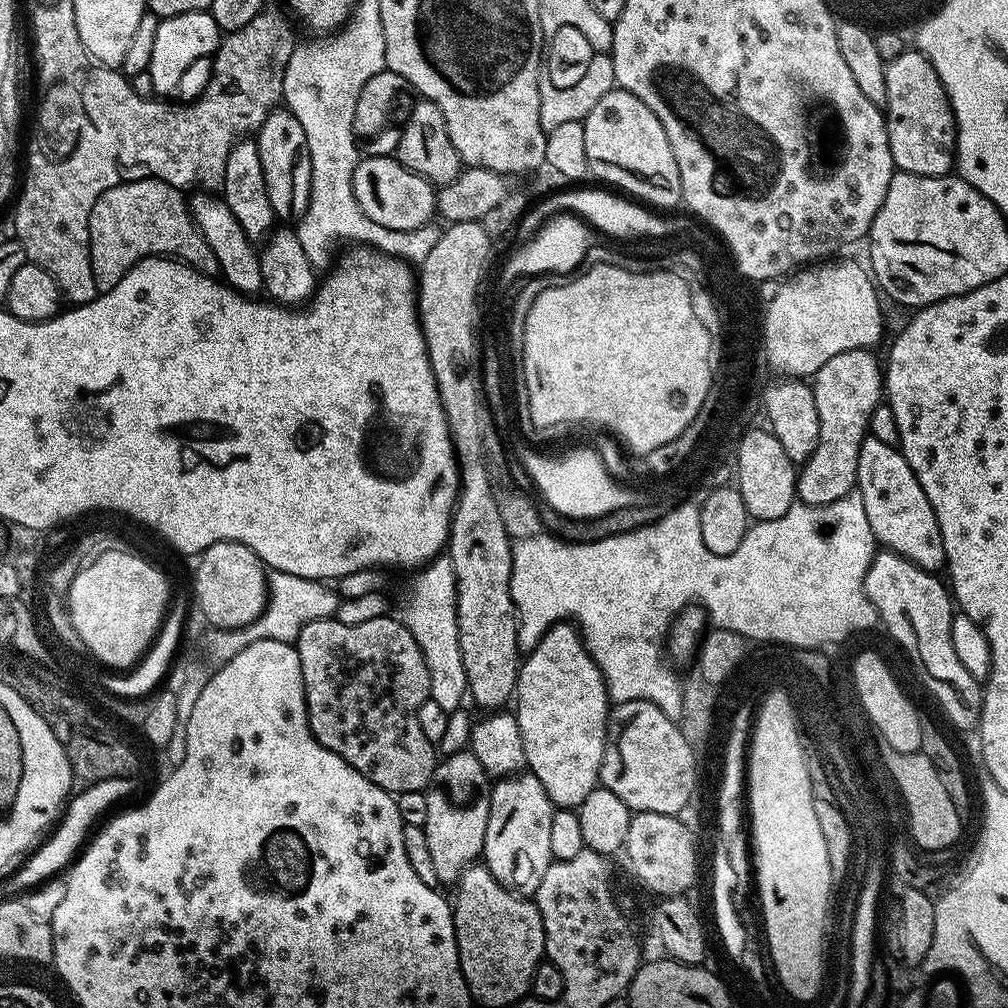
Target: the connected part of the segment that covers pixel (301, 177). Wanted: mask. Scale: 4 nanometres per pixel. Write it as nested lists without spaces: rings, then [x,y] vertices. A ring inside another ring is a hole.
[[[277,106],[266,122],[254,133],[258,158],[262,162],[262,178],[266,178],[266,198],[270,198],[272,215],[280,222],[295,222],[304,215],[310,200],[310,146],[306,146],[306,130],[287,107]]]

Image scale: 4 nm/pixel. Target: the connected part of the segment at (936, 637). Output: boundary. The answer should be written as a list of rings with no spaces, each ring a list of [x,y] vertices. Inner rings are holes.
[[[887,550],[877,551],[870,562],[870,570],[866,572],[866,598],[874,606],[879,623],[888,627],[888,632],[908,651],[916,672],[928,692],[944,707],[944,712],[960,728],[975,729],[980,722],[980,705],[982,703],[982,684],[971,676],[967,666],[962,664],[952,645],[952,619],[954,617],[954,600],[939,575],[927,572],[914,562],[902,558]]]

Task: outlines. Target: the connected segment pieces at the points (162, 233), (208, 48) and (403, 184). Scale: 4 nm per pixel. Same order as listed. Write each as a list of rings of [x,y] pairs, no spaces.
[[[131,180],[106,190],[94,202],[88,223],[88,257],[97,293],[108,292],[139,260],[148,256],[175,258],[215,277],[220,264],[192,218],[185,193],[161,180]]]
[[[211,11],[191,12],[177,16],[163,17],[158,26],[158,34],[154,34],[154,50],[150,54],[148,73],[154,81],[156,96],[168,98],[172,91],[184,80],[184,75],[199,60],[207,61],[220,47],[222,33],[218,22],[214,22]]]
[[[388,156],[357,159],[356,169],[352,174],[354,198],[358,198],[358,206],[364,211],[366,218],[370,218],[370,222],[378,222],[378,226],[386,226],[394,232],[405,234],[422,227],[431,216],[437,215],[437,189],[429,180],[406,170],[399,160]]]

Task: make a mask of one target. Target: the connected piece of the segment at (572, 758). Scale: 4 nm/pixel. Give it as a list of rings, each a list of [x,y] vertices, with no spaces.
[[[568,622],[555,624],[523,657],[516,679],[514,715],[522,734],[522,750],[526,750],[524,762],[527,771],[538,778],[556,808],[579,809],[586,794],[598,787],[609,711],[604,675],[585,650],[579,631]]]

